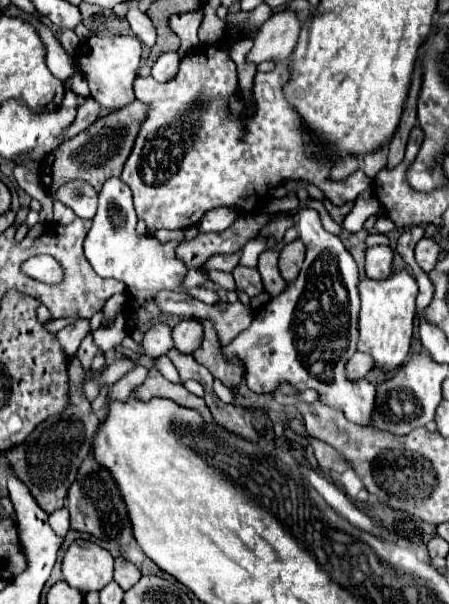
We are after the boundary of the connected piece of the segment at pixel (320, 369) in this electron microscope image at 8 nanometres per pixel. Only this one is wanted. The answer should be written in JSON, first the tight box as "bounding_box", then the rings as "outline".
{"bounding_box":[223,203,375,427],"outline":[[[305,203],[299,205],[299,225],[297,225],[299,237],[303,239],[307,247],[307,257],[303,263],[303,269],[295,281],[289,283],[285,293],[273,297],[265,309],[255,313],[253,323],[249,329],[239,333],[223,351],[225,355],[237,355],[245,367],[245,381],[247,387],[255,393],[273,393],[279,383],[287,381],[299,391],[305,389],[317,389],[321,395],[321,401],[325,401],[331,407],[337,407],[345,413],[345,417],[357,425],[369,427],[373,421],[373,407],[375,407],[375,385],[371,385],[367,379],[349,381],[343,375],[343,365],[347,359],[353,357],[357,351],[357,317],[359,317],[359,269],[351,253],[345,249],[341,239],[337,235],[331,235],[323,229],[319,221],[319,213],[311,207],[305,207]]]}

